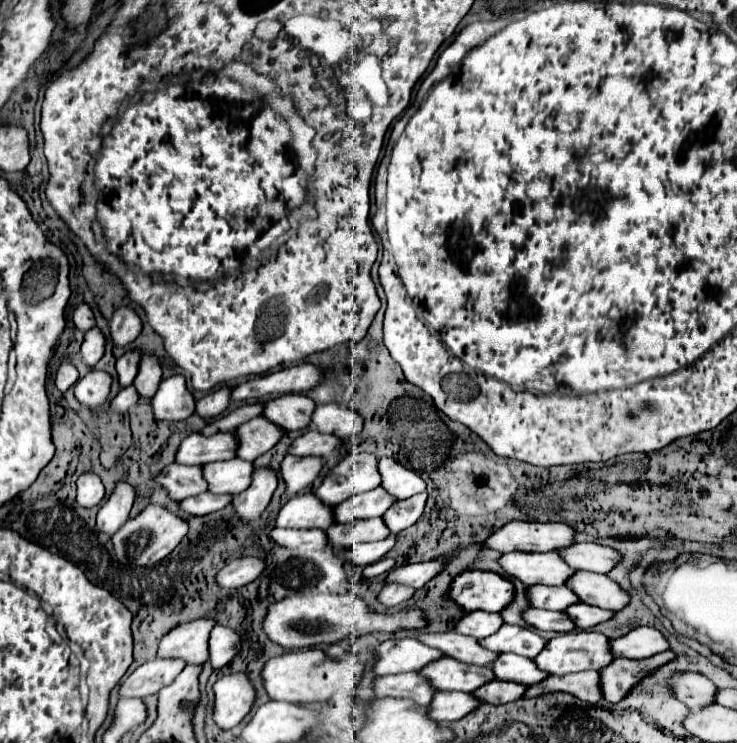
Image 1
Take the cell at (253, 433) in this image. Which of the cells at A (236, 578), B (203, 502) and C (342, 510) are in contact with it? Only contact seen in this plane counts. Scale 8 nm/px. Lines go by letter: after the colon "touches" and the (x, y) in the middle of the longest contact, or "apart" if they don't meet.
A: apart
B: apart
C: apart

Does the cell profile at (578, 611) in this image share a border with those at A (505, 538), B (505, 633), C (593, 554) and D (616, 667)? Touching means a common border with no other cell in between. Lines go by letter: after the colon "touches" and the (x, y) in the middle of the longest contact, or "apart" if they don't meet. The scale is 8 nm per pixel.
A: apart
B: apart
C: apart
D: apart

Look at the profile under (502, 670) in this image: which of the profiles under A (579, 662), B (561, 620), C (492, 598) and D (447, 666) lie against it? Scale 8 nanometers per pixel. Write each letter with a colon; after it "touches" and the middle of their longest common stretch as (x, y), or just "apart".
A: touches (540, 669)
B: apart
C: apart
D: touches (492, 671)

